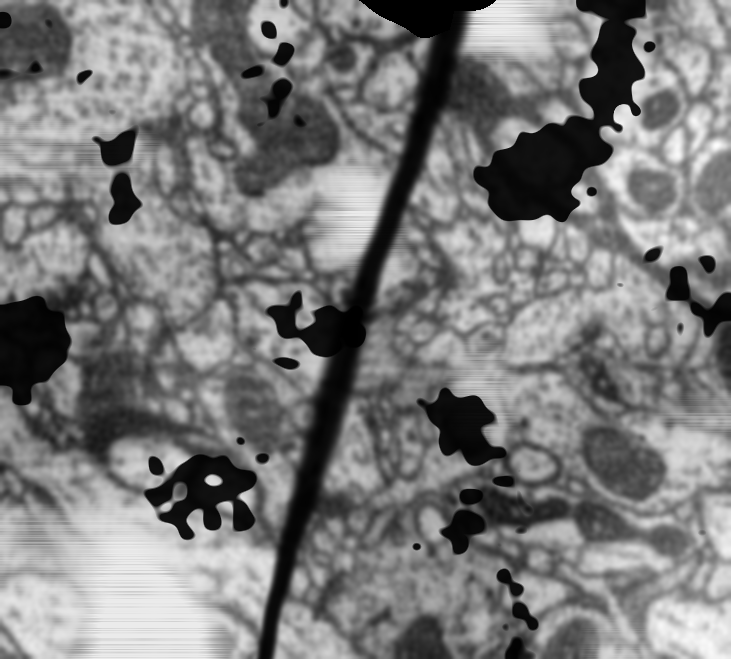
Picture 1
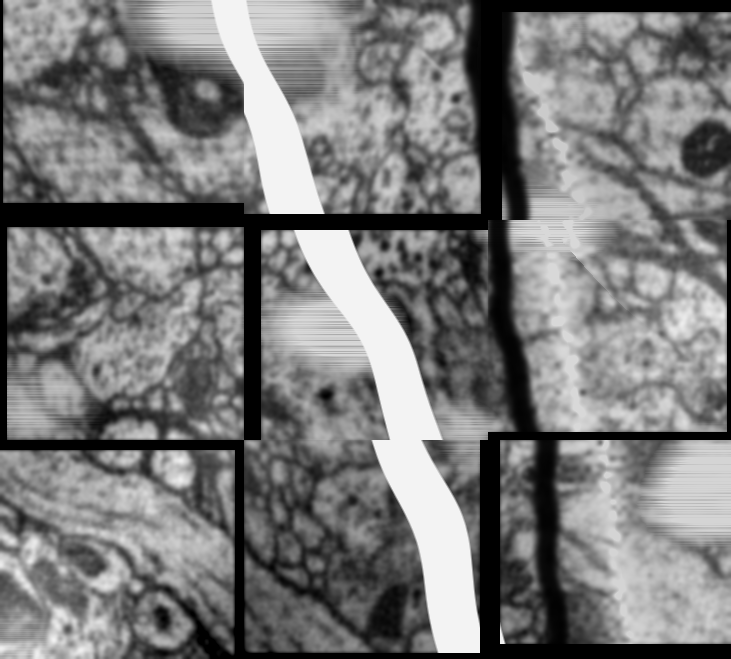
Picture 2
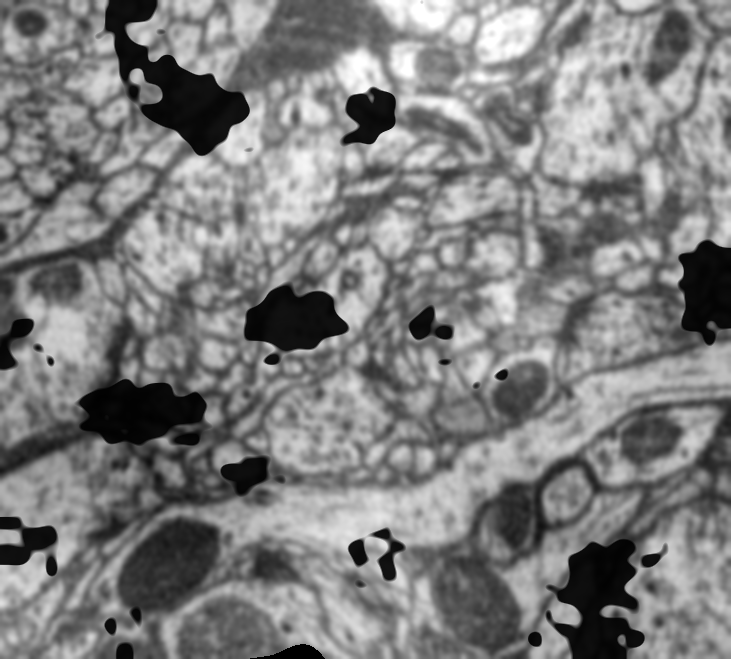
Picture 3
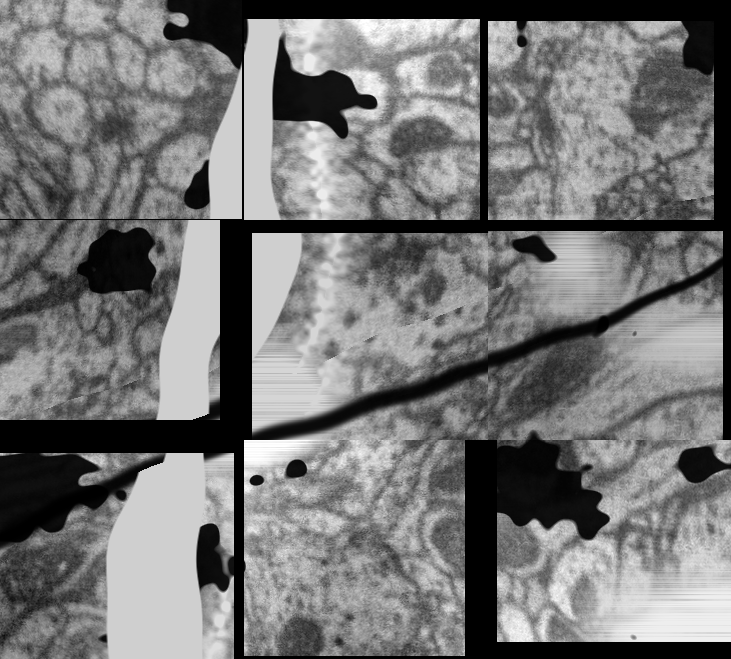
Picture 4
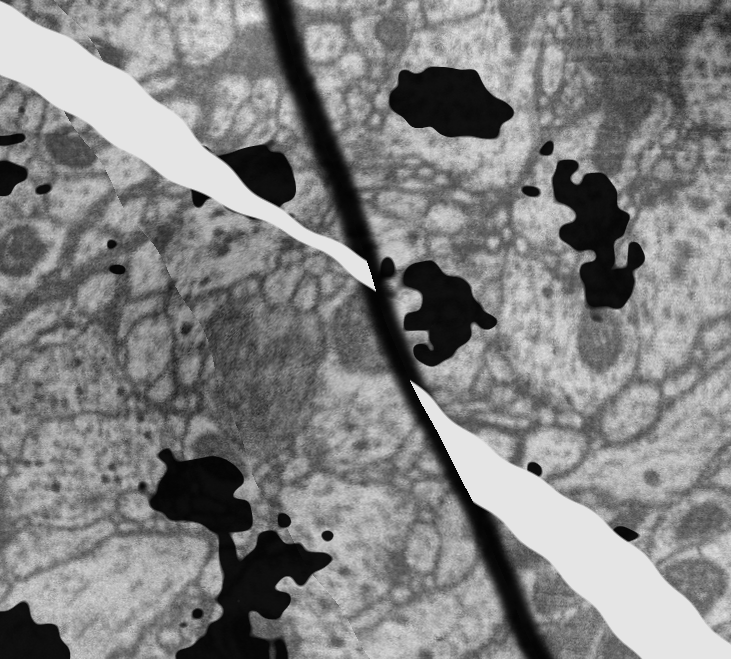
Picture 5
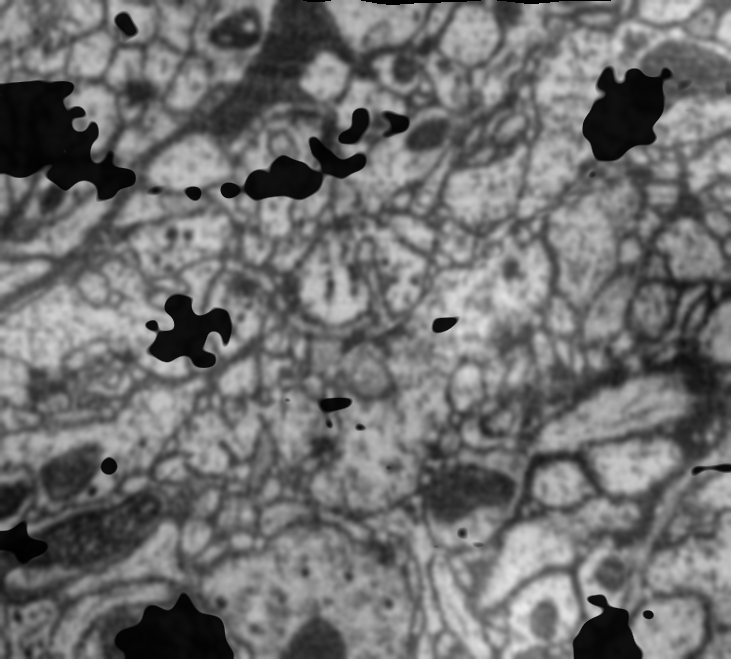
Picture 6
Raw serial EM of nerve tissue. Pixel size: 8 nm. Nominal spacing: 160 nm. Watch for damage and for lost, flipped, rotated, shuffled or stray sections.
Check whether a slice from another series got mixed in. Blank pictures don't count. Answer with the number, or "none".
none

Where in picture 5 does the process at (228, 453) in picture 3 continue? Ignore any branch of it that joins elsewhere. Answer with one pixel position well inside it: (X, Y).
(135, 506)

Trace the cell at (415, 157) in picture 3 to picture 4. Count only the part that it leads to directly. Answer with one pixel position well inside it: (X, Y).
(500, 161)

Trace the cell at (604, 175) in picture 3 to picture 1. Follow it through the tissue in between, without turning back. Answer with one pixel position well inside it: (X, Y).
(59, 66)

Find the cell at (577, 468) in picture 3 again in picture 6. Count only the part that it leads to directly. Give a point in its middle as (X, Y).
(559, 484)

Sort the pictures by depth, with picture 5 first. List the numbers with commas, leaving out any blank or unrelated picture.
5, 2, 1, 6, 4, 3

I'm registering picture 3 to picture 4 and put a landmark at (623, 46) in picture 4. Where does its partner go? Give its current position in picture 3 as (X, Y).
(639, 3)

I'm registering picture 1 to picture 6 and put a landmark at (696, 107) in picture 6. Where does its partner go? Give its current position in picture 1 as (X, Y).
(50, 95)

